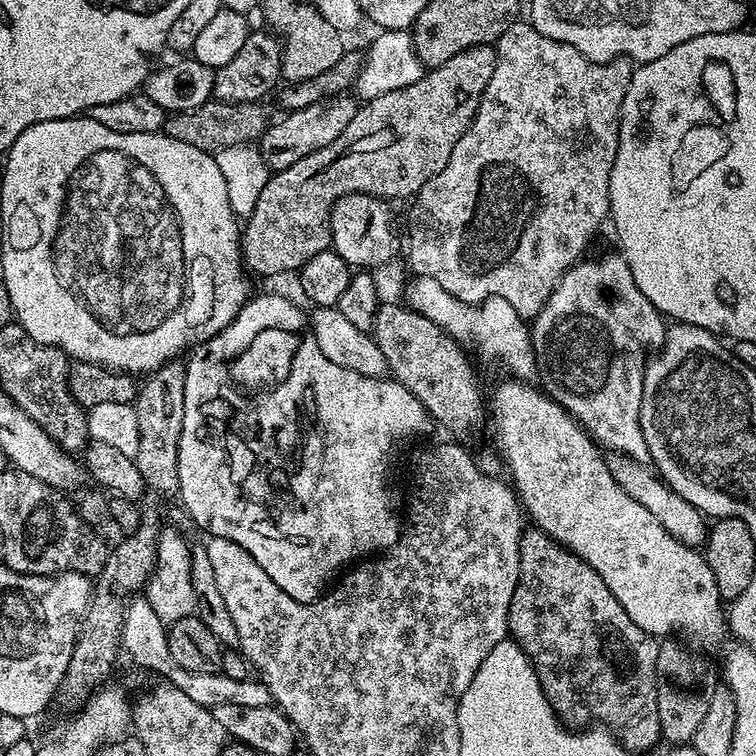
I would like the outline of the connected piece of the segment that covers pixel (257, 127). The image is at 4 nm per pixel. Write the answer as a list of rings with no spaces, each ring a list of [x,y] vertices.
[[[213,98],[189,112],[171,113],[165,119],[162,131],[171,140],[186,142],[198,146],[198,150],[214,154],[219,148],[259,141],[270,123],[264,106],[260,102],[226,102]]]

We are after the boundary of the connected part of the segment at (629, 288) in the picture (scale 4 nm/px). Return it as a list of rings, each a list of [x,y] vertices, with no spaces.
[[[623,256],[587,260],[573,264],[564,273],[546,306],[531,321],[538,380],[543,391],[561,404],[597,444],[644,462],[649,459],[640,421],[644,365],[650,353],[664,342],[666,320],[638,290]]]

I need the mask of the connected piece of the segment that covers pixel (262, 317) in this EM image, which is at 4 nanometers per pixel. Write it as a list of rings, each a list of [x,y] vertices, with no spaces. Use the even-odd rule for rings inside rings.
[[[253,295],[232,319],[230,326],[226,326],[218,335],[211,336],[204,343],[195,345],[187,357],[184,369],[182,434],[178,438],[178,497],[184,503],[181,504],[183,511],[194,521],[197,529],[204,531],[205,528],[209,537],[226,538],[242,546],[242,550],[246,550],[246,554],[250,554],[250,558],[254,558],[254,562],[258,562],[258,566],[262,566],[262,570],[270,574],[274,586],[278,586],[298,602],[311,604],[329,591],[341,570],[365,558],[383,554],[396,545],[402,531],[402,516],[401,513],[400,516],[396,513],[392,488],[387,484],[388,467],[392,464],[396,447],[403,440],[420,436],[431,428],[434,428],[432,417],[422,406],[422,402],[418,402],[418,398],[410,394],[406,385],[399,384],[394,378],[369,379],[362,374],[354,374],[354,370],[334,366],[334,362],[330,362],[326,354],[322,354],[315,335],[309,329],[308,332],[304,329],[303,314],[286,297]]]

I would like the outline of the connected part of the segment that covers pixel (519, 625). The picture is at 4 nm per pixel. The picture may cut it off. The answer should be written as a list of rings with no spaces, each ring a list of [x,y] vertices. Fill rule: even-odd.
[[[532,526],[520,537],[520,561],[518,562],[518,586],[514,590],[514,598],[510,602],[510,614],[508,615],[508,630],[511,639],[515,640],[516,645],[532,659],[536,665],[536,672],[540,676],[540,685],[550,702],[550,706],[557,716],[569,726],[588,726],[595,722],[603,726],[619,740],[621,746],[630,754],[636,752],[648,752],[655,744],[661,743],[660,727],[658,726],[658,690],[656,689],[656,663],[658,662],[658,650],[660,644],[657,637],[646,634],[642,626],[637,626],[630,619],[630,614],[622,610],[622,602],[610,594],[610,586],[598,578],[598,574],[592,569],[585,560],[580,560],[567,548],[551,540],[545,532]]]

